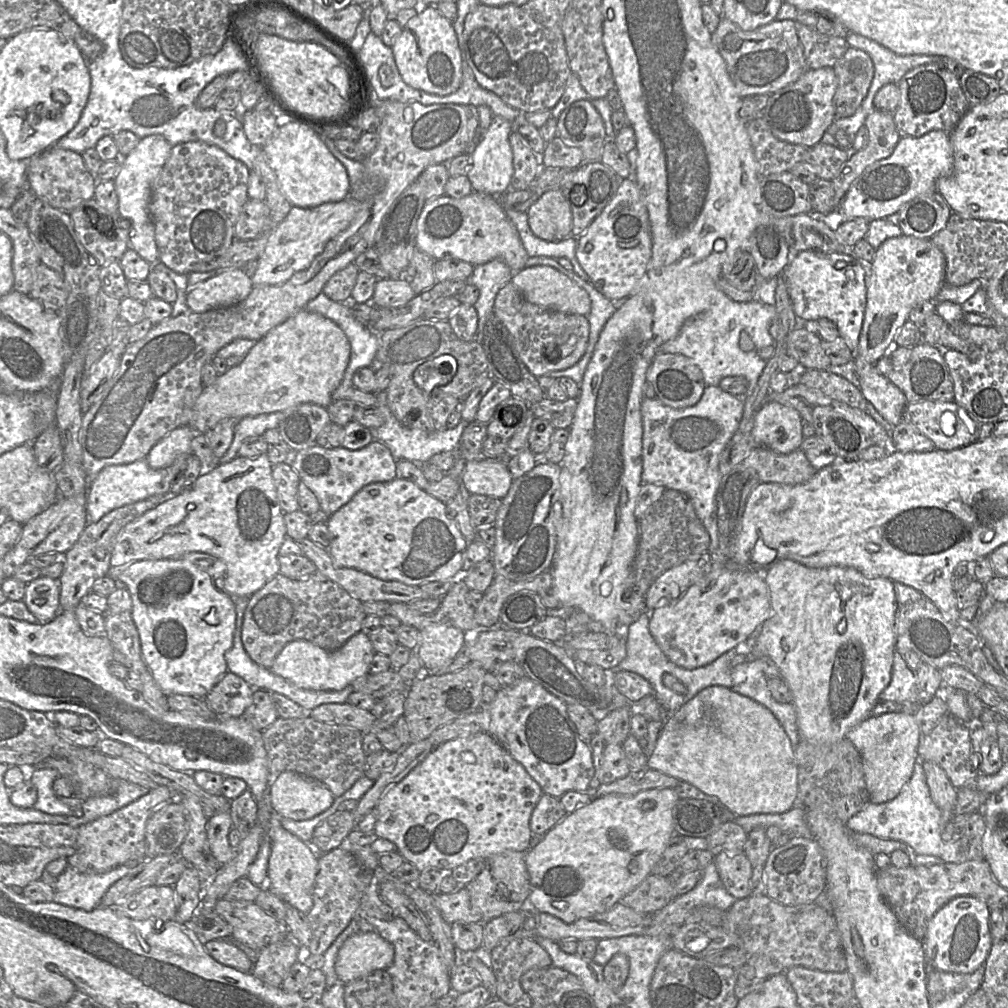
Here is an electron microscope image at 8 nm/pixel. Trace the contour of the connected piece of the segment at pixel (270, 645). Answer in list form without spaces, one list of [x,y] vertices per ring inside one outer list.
[[[320,572],[306,580],[293,580],[277,574],[250,597],[242,625],[242,643],[254,662],[270,669],[282,649],[294,640],[308,640],[329,651],[339,649],[362,630],[366,616],[360,600]]]

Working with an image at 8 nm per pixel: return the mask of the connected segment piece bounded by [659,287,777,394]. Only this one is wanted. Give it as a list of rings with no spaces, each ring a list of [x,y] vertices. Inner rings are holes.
[[[714,287],[709,306],[703,312],[689,318],[677,336],[659,348],[659,353],[682,354],[691,359],[701,370],[706,386],[718,386],[725,377],[743,376],[748,382],[745,394],[751,394],[766,366],[766,361],[760,357],[759,351],[774,344],[769,326],[776,316],[774,306],[763,304],[757,298],[750,302],[737,302],[718,287]],[[742,332],[746,332],[754,342],[754,347],[750,351],[743,351],[739,347]]]

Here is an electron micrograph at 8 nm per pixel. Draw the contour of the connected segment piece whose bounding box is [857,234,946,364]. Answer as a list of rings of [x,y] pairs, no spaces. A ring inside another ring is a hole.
[[[901,235],[884,241],[876,249],[870,274],[865,274],[867,302],[857,356],[875,364],[888,355],[894,338],[908,320],[909,313],[924,301],[935,301],[944,285],[946,261],[931,239]]]

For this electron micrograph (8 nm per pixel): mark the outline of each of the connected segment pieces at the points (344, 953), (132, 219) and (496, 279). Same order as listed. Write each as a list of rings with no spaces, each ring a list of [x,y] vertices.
[[[377,931],[353,934],[340,948],[335,965],[338,979],[348,984],[375,970],[387,969],[394,955],[394,946]]]
[[[150,135],[140,139],[137,146],[121,158],[121,169],[113,180],[118,196],[119,215],[130,222],[128,248],[131,247],[151,265],[158,263],[159,251],[155,240],[155,228],[150,215],[150,199],[154,183],[167,162],[173,146],[162,135]]]
[[[492,260],[474,267],[468,283],[479,290],[479,298],[474,304],[478,314],[478,328],[475,339],[482,344],[483,329],[488,317],[493,313],[495,298],[499,290],[514,276],[511,268],[502,260]]]

